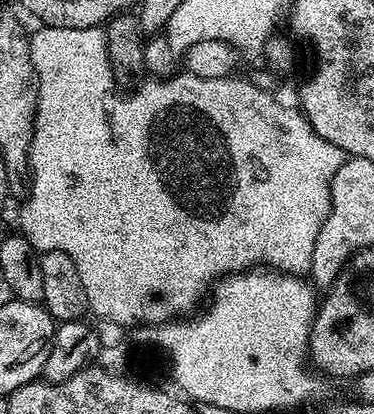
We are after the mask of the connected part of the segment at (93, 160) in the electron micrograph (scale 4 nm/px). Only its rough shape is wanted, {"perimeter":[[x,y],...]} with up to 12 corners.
{"perimeter":[[29,39],[19,231],[136,329],[309,275],[347,156],[245,79]]}

